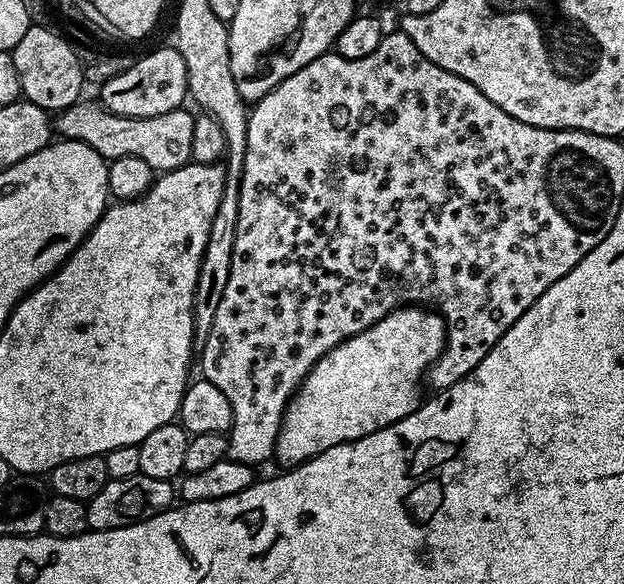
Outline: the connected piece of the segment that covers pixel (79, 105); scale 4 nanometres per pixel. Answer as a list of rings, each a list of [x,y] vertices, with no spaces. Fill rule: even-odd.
[[[79,101],[67,107],[66,110],[57,112],[52,127],[57,134],[59,131],[59,136],[62,139],[78,139],[84,145],[96,149],[96,153],[100,153],[103,159],[107,161],[135,155],[140,157],[140,161],[148,161],[148,165],[152,165],[155,172],[165,173],[175,171],[177,167],[182,167],[184,164],[191,162],[193,124],[194,115],[191,112],[186,112],[186,109],[160,113],[156,117],[128,117],[127,115],[112,113],[98,101],[94,101],[94,103]]]

